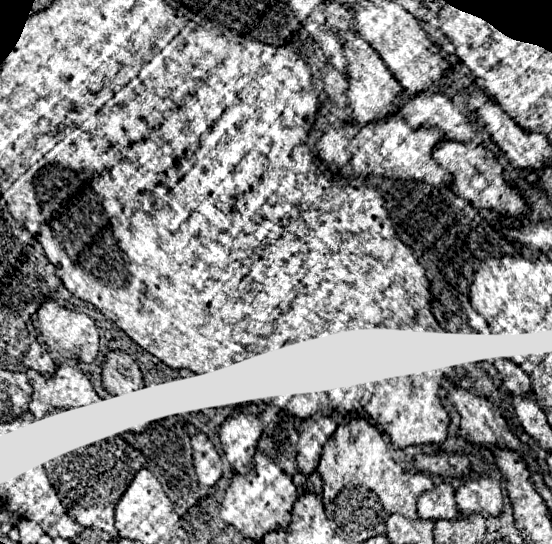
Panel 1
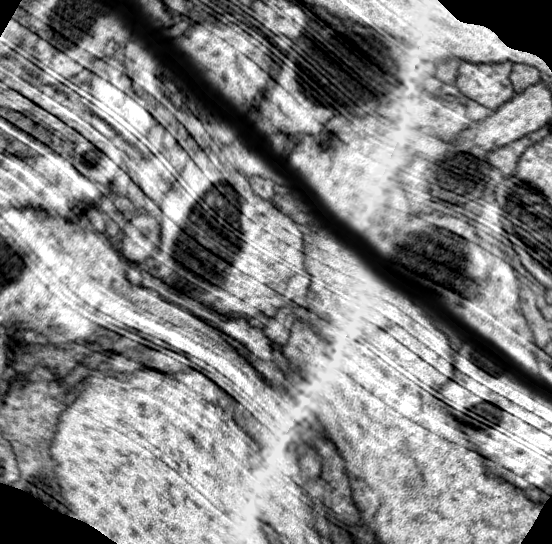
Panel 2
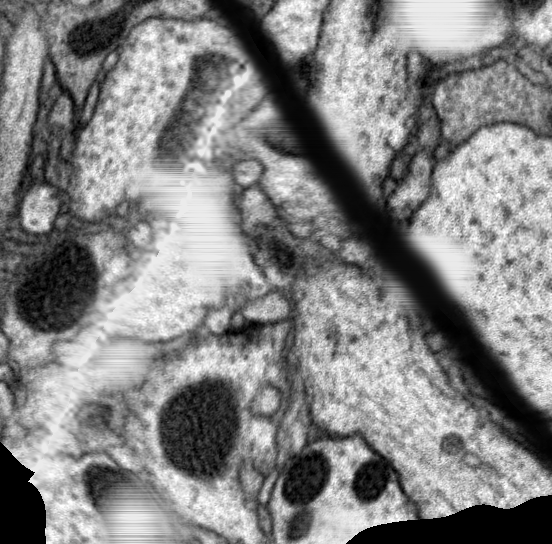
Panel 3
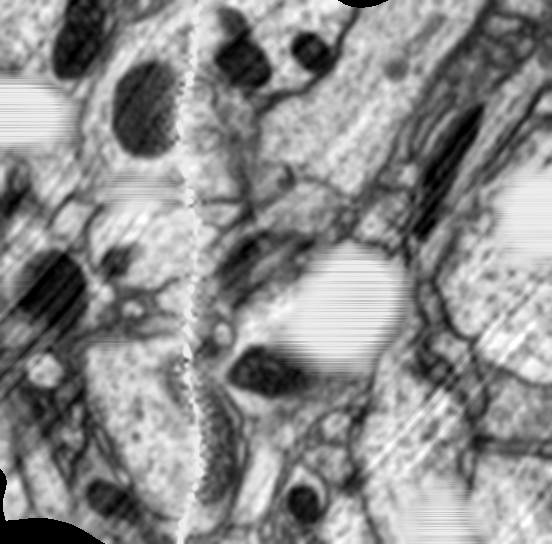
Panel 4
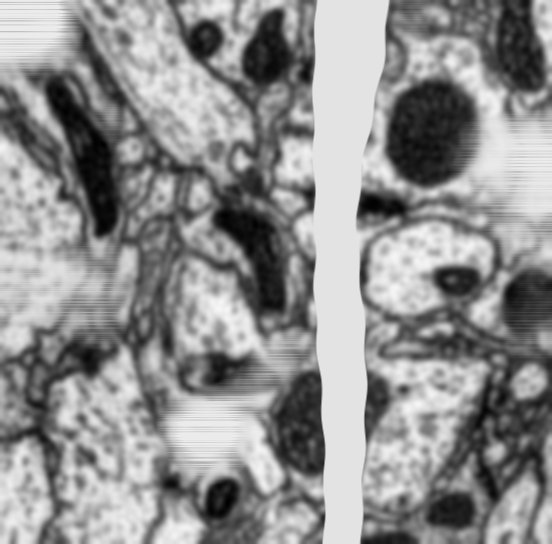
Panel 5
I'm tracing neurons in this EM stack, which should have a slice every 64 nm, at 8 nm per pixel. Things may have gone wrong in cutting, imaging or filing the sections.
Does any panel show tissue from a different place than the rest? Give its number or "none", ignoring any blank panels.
1

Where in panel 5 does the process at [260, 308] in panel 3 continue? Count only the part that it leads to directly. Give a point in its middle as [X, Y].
[290, 202]

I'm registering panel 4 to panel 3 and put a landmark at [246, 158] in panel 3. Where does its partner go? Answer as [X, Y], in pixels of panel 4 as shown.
[224, 348]

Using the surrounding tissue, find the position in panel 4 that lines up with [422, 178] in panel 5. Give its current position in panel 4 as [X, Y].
[155, 151]

